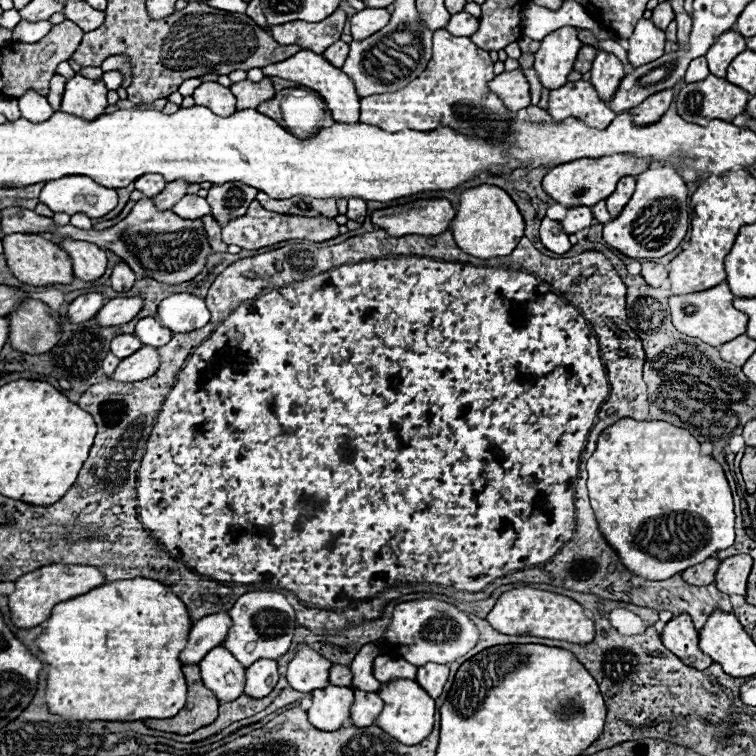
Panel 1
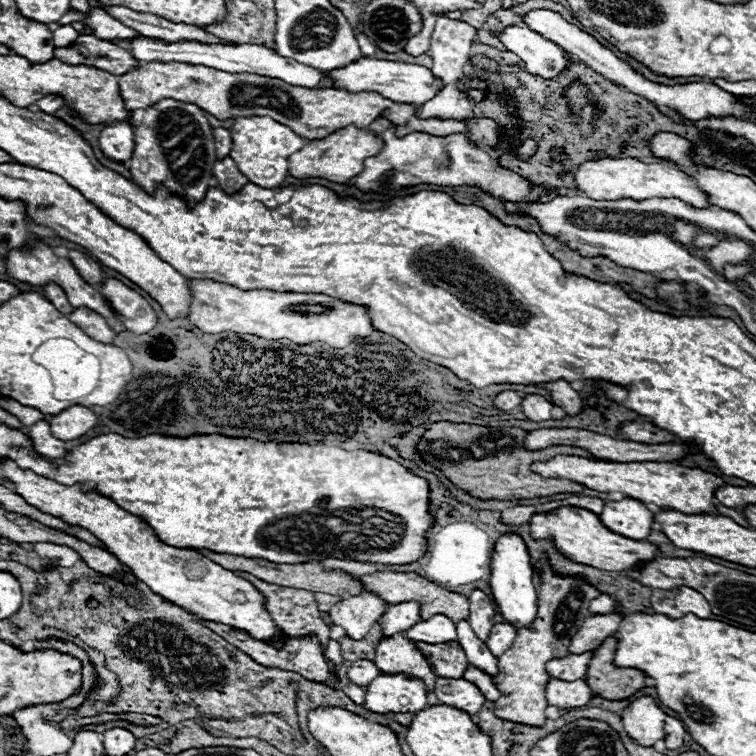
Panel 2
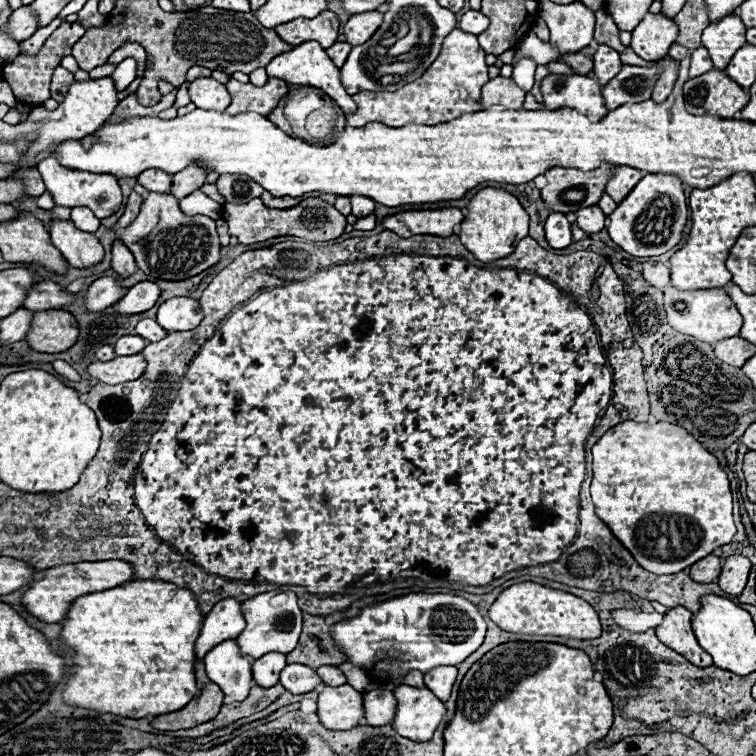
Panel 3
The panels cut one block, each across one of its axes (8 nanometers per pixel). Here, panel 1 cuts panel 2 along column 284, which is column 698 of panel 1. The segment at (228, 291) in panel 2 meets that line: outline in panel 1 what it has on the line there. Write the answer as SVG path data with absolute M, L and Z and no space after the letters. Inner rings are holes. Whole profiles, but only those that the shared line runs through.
M722 282L720 286L714 286L710 290L704 292L694 292L694 294L686 294L686 296L670 296L670 316L672 316L672 324L676 326L678 332L692 336L692 338L700 338L702 342L710 344L710 346L722 346L730 340L734 340L736 336L744 334L746 330L746 322L748 316L740 310L736 310L732 306L732 292L728 290L728 284Z

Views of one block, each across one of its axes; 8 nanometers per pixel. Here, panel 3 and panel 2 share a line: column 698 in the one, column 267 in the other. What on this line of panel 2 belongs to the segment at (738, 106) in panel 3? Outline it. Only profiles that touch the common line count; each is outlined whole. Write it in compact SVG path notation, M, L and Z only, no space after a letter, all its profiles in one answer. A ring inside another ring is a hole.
M150 62L150 64L140 64L128 74L120 76L120 92L126 104L126 110L136 110L136 108L148 108L156 104L162 98L174 98L178 102L186 104L196 104L208 114L216 116L218 120L228 120L228 118L240 118L240 116L272 116L280 124L290 126L296 134L308 140L320 140L326 138L328 134L354 124L358 128L368 128L368 124L382 112L386 110L388 120L398 126L396 134L406 136L412 130L422 130L434 136L446 136L452 132L462 132L470 130L474 140L482 140L488 146L494 146L498 142L496 130L498 126L494 120L470 120L468 126L464 122L454 122L454 120L418 120L414 116L416 106L410 104L398 104L392 102L376 92L344 92L344 90L320 90L320 88L304 88L304 86L292 86L286 84L280 78L270 78L270 76L258 76L258 74L230 74L222 72L216 68L208 66L196 66L196 64L182 64L182 62Z

